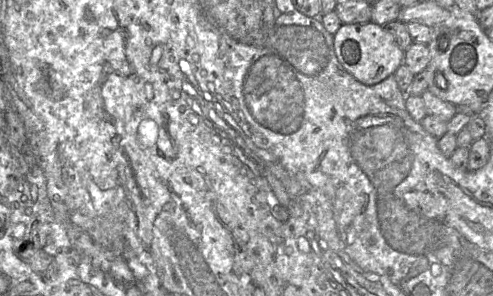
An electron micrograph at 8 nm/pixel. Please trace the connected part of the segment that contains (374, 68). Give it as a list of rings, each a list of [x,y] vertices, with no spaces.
[[[372,21],[367,23],[342,24],[334,34],[334,49],[336,56],[355,79],[365,85],[377,84],[388,76],[395,74],[398,67],[404,62],[403,51],[383,25]]]

